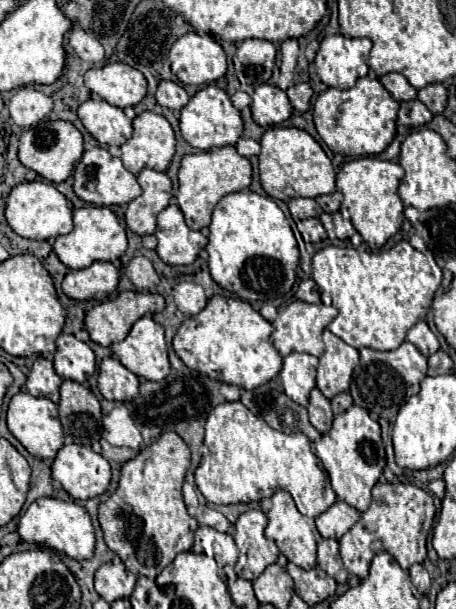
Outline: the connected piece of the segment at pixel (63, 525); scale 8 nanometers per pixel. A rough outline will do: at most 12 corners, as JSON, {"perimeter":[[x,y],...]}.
{"perimeter":[[56,498],[32,502],[18,534],[74,560],[94,556],[86,508]]}

